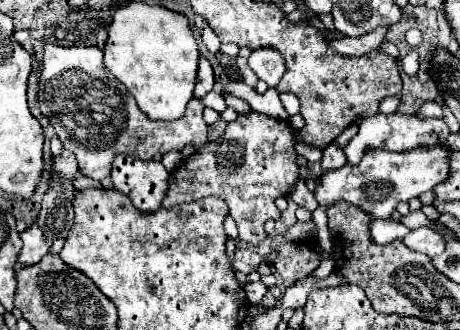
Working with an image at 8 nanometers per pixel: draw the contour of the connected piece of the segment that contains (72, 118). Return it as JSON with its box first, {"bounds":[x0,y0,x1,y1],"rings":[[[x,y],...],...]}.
{"bounds":[37,44,221,180],"rings":[[[45,44],[37,96],[41,114],[49,116],[63,148],[75,154],[79,170],[93,180],[103,180],[111,174],[111,162],[117,154],[151,160],[157,152],[181,152],[185,144],[193,144],[199,150],[207,142],[207,124],[201,116],[203,108],[217,102],[221,104],[220,94],[213,90],[203,100],[193,98],[187,104],[183,118],[173,122],[153,122],[141,114],[135,98],[103,66],[103,52],[97,46],[83,44]]]}

